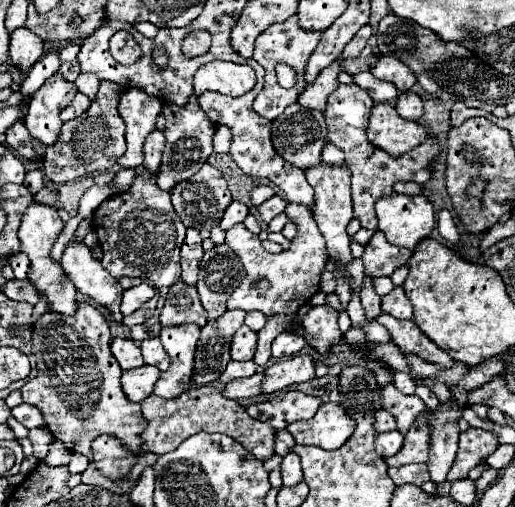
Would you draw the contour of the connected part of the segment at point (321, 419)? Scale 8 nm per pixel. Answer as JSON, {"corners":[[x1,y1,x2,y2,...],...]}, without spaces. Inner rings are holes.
{"corners":[[326,402,320,406,314,418,290,424,288,432,294,436,296,444,338,450,352,436,354,428,356,422,346,414,340,404]]}

